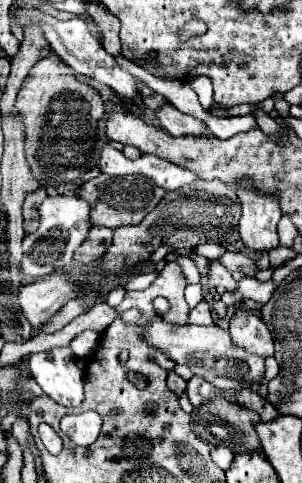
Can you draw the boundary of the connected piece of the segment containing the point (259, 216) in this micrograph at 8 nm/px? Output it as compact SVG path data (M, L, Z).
M240 179L234 189L242 207L242 217L238 223L242 243L254 251L278 247L276 225L282 217L278 195L258 191L252 179Z

